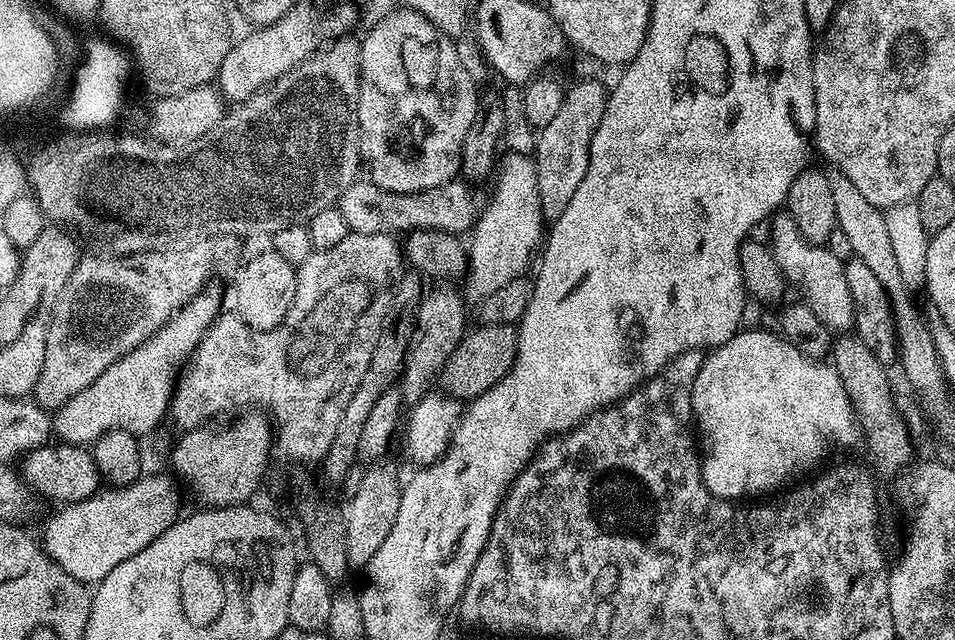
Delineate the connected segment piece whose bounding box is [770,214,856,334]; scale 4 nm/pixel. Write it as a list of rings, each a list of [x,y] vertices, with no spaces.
[[[776,214],[771,217],[772,240],[770,247],[785,281],[800,291],[799,299],[822,323],[833,333],[844,334],[855,325],[854,302],[850,298],[850,286],[846,283],[845,261],[834,258],[834,254],[823,244],[811,244],[802,238],[802,230],[787,214]]]

